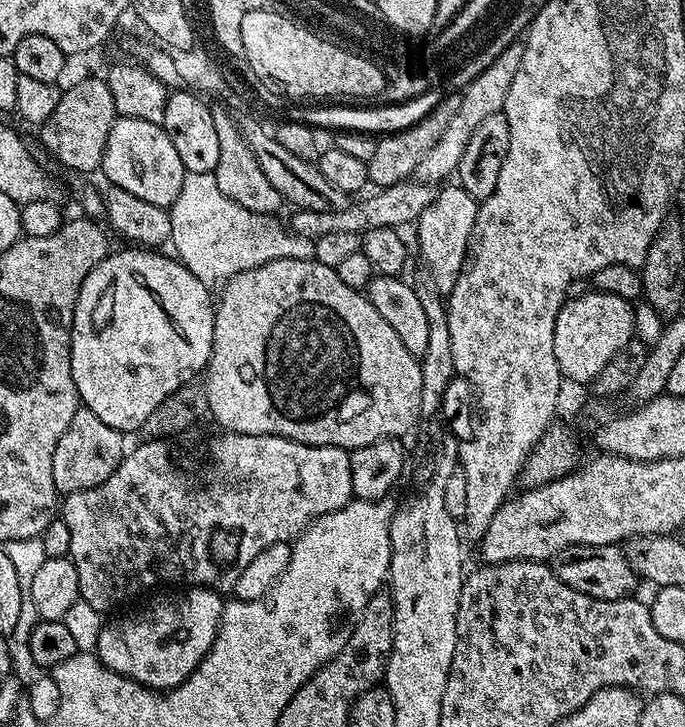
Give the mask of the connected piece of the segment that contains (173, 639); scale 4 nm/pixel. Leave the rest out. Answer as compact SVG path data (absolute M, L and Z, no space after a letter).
M185 587L176 590L173 596L164 596L153 604L145 606L141 612L133 616L120 616L117 620L108 620L104 628L98 634L98 642L95 646L95 654L99 660L110 670L130 678L134 682L144 684L147 688L167 690L177 688L182 682L194 674L194 670L206 658L206 654L212 649L212 643L216 640L216 631L222 618L222 610L225 601L221 593L212 588Z

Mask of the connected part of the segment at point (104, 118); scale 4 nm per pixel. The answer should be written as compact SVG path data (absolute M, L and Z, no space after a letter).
M107 79L80 80L61 91L58 106L54 106L54 114L50 114L50 118L39 125L38 132L45 150L58 163L76 172L95 173L104 157L106 138L110 138L110 126L117 119L114 97L110 94Z

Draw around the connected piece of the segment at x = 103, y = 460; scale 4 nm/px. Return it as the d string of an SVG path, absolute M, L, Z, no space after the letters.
M82 406L74 418L70 418L70 426L66 426L66 434L58 438L58 446L54 446L54 486L57 493L90 490L106 482L106 478L110 478L110 474L114 474L114 470L118 470L124 461L124 440L125 433L114 430L114 426L106 426L98 414Z

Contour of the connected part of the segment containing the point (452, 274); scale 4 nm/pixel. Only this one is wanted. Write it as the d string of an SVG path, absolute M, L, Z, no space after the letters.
M441 187L435 193L418 220L414 224L416 240L420 243L420 256L424 259L427 275L431 276L439 292L451 292L454 282L464 269L464 257L468 254L468 237L474 230L478 202L464 188Z

